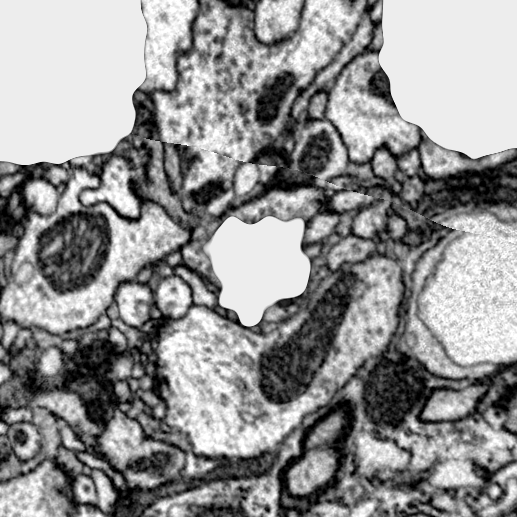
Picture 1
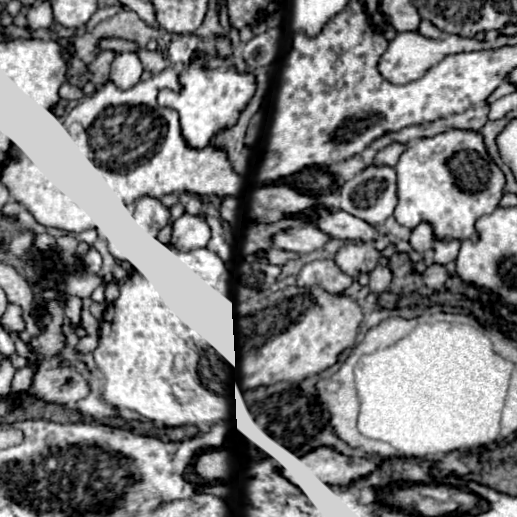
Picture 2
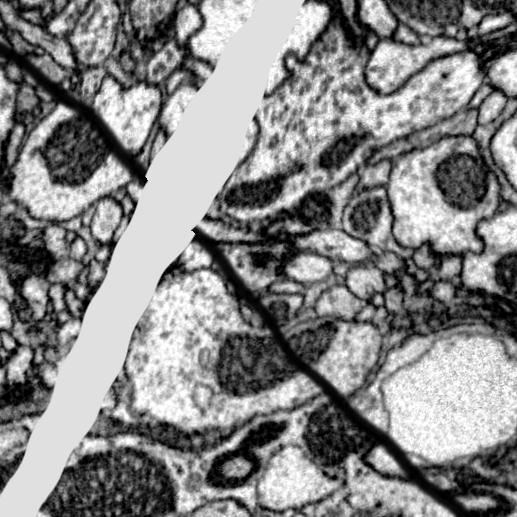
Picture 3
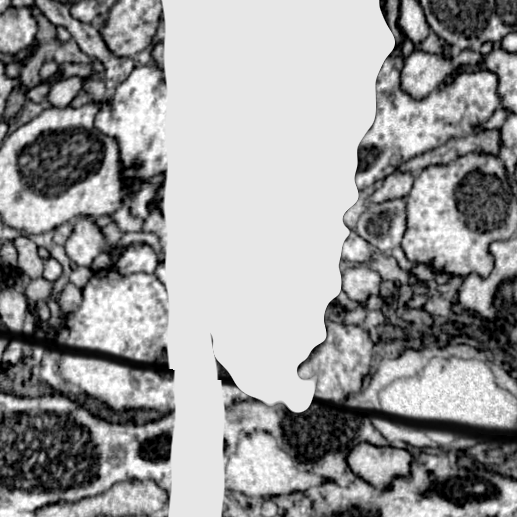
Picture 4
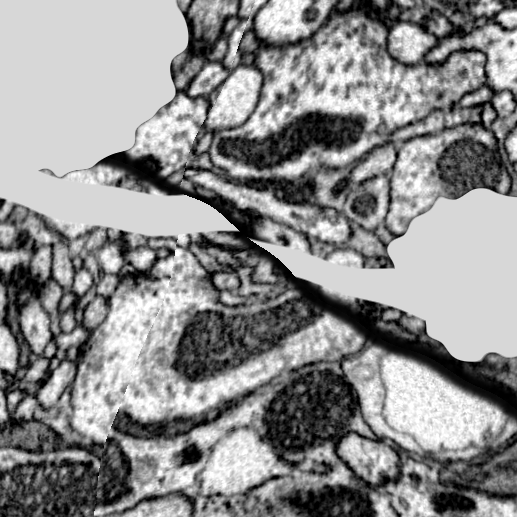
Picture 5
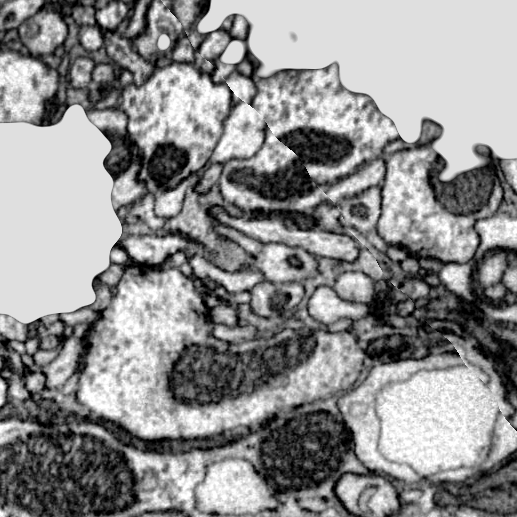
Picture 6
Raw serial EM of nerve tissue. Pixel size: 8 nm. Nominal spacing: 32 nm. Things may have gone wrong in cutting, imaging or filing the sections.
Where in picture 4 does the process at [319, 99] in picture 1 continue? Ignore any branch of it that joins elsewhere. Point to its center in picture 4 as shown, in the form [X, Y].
[399, 185]

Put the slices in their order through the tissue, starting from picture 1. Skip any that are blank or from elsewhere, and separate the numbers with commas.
1, 2, 3, 4, 5, 6

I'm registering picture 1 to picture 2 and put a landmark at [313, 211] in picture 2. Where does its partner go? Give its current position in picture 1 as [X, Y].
[309, 203]

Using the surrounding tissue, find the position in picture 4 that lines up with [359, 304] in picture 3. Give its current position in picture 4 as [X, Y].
[354, 305]

